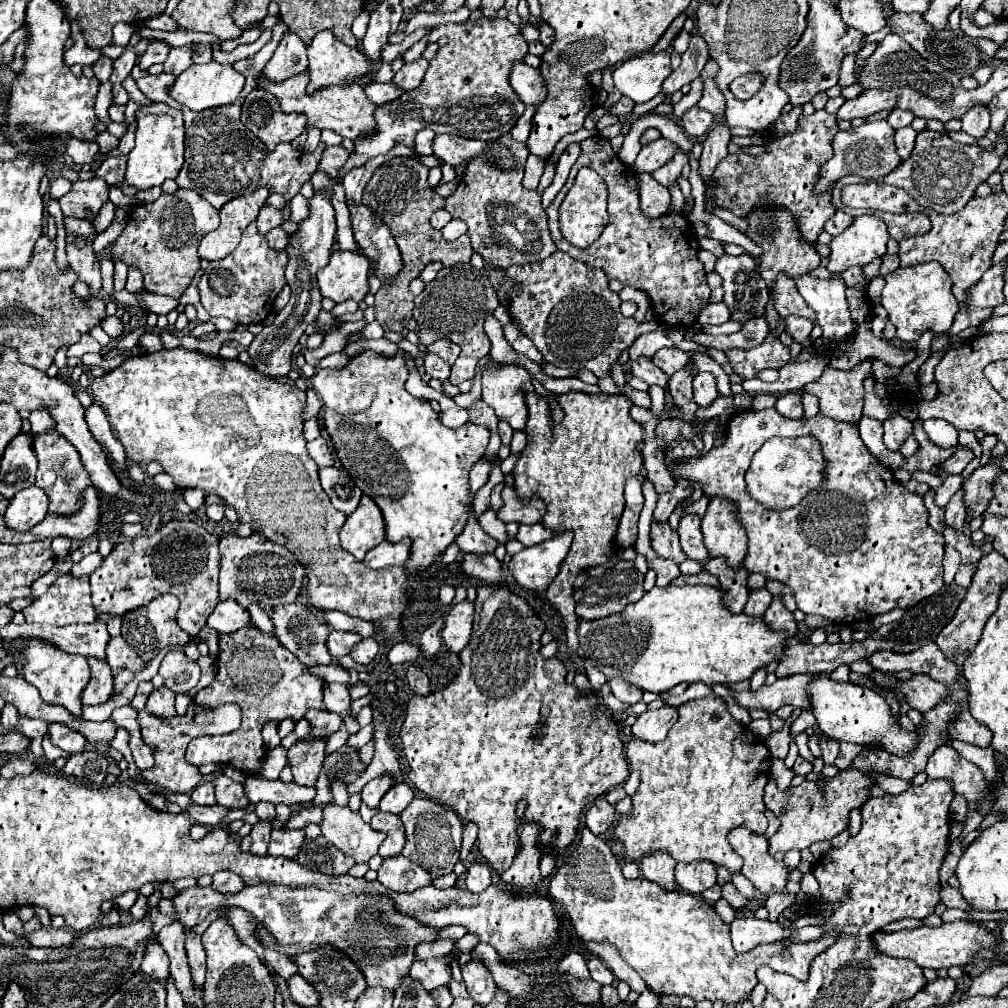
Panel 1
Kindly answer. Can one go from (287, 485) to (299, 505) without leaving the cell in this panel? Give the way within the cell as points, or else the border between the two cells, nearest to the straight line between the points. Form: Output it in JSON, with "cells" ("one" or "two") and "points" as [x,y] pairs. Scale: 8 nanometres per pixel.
{"cells":"one","points":[[296,495]]}

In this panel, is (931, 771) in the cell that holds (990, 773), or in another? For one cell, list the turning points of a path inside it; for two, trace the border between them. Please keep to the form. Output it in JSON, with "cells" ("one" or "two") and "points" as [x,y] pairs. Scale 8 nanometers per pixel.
{"cells":"two","points":[[950,744],[962,757],[968,759],[982,770],[986,781],[990,785]]}

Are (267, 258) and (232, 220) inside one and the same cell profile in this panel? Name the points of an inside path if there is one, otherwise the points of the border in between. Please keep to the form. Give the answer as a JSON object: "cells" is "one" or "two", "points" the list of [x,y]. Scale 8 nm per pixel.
{"cells":"two","points":[[210,262],[219,261],[232,253],[240,244],[241,236],[246,227],[250,223],[255,222]]}

